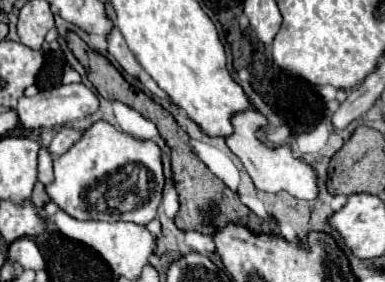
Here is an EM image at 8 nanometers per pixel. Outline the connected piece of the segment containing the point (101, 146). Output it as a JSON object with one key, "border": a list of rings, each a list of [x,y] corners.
{"border":[[[100,120],[94,122],[88,130],[84,130],[82,138],[76,140],[68,152],[54,158],[54,180],[46,184],[46,194],[54,204],[60,206],[60,210],[64,210],[76,220],[124,220],[134,224],[148,224],[152,218],[156,218],[156,208],[162,200],[162,186],[164,174],[160,148],[150,140],[138,140]]]}

